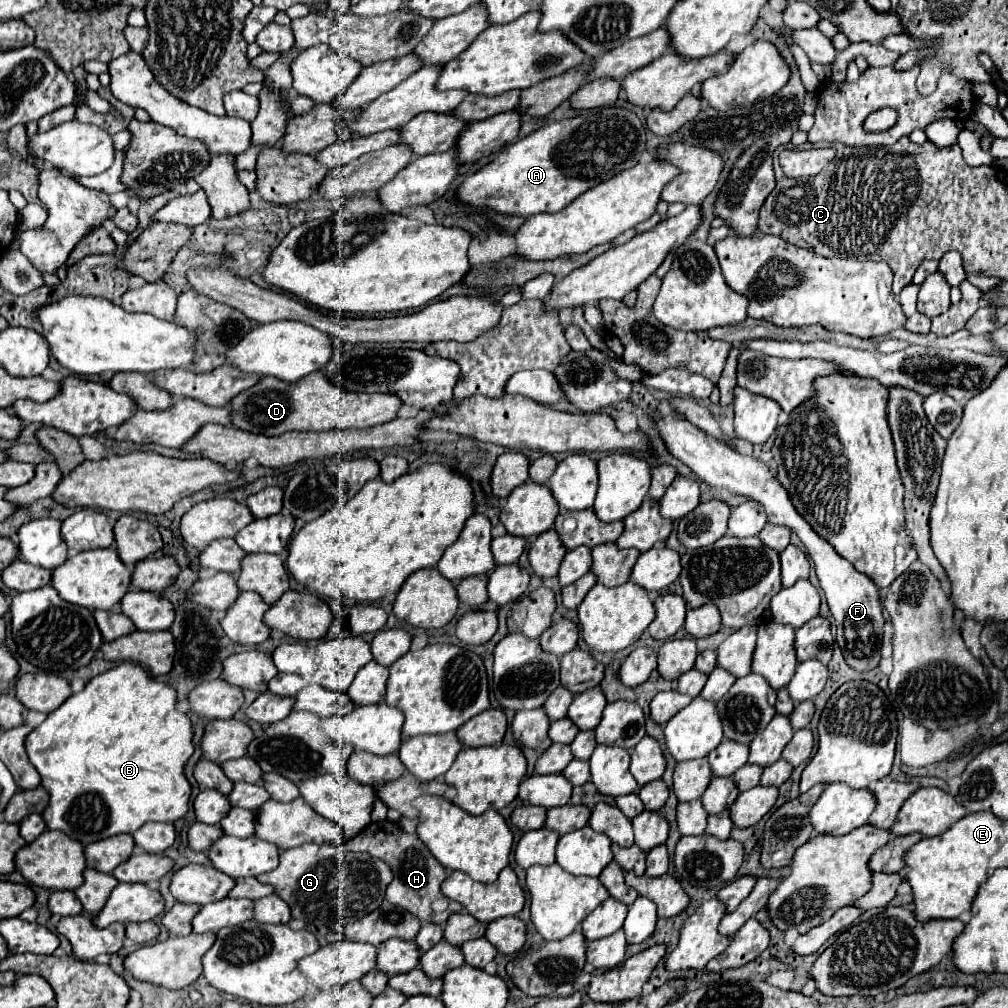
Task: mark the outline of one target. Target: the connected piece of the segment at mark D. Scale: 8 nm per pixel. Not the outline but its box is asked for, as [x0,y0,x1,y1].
[231,371,403,435]

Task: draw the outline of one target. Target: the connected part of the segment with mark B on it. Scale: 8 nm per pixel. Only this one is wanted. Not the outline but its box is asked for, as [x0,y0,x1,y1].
[25,663,193,845]

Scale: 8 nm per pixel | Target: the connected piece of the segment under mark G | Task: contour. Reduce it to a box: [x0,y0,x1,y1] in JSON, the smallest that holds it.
[227,843,393,921]

